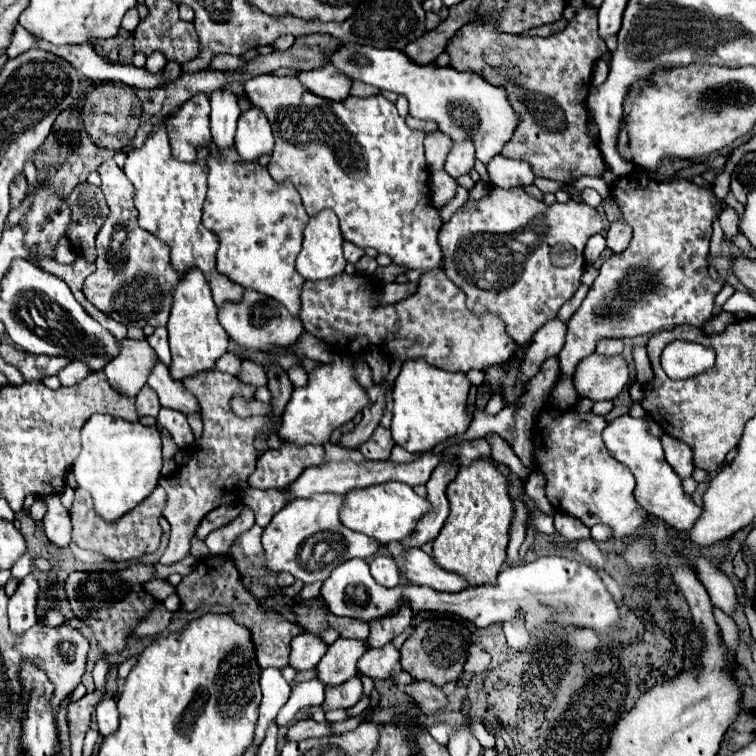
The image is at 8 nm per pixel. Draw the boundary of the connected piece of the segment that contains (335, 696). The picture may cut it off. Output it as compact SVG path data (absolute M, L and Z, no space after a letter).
M358 676L350 678L348 682L342 682L340 686L326 686L324 710L350 708L360 700L360 696L362 696L362 682Z

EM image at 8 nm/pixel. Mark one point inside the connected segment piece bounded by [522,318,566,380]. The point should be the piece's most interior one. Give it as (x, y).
(548, 341)

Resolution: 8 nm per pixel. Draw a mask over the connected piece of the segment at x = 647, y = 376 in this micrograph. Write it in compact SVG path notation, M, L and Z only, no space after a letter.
M634 346L634 364L636 364L636 372L638 372L638 382L646 384L652 380L652 368L650 368L650 360L646 354L646 346Z

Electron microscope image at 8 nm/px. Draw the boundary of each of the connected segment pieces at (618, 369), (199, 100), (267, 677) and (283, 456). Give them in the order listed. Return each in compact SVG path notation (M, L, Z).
M590 354L580 360L574 372L574 386L580 396L594 402L616 398L630 382L630 366L622 356Z
M196 94L168 118L168 138L174 158L192 162L200 144L208 146L210 138L210 100L206 94Z
M264 668L260 676L262 684L262 704L260 704L260 718L256 726L256 740L264 740L264 732L270 720L276 718L278 710L284 706L284 702L290 696L290 684L284 680L280 668Z
M282 444L278 450L266 450L258 458L248 486L258 490L286 490L306 468L324 464L324 446Z

